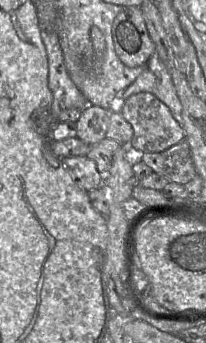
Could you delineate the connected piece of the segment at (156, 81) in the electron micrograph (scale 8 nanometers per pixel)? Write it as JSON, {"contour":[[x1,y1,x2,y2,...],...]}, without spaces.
{"contour":[[157,51,153,52,144,66,145,70,138,78,117,94,117,110,120,112,122,104,131,95,148,92,155,95,168,106,174,119,182,125,183,117,181,102,177,96,172,77,163,61,160,59]]}

